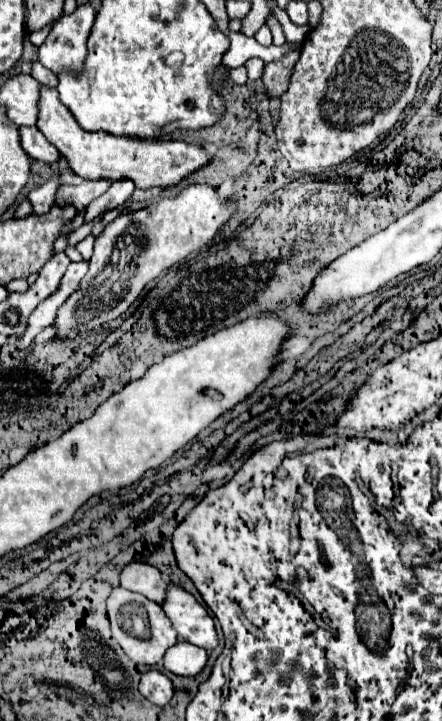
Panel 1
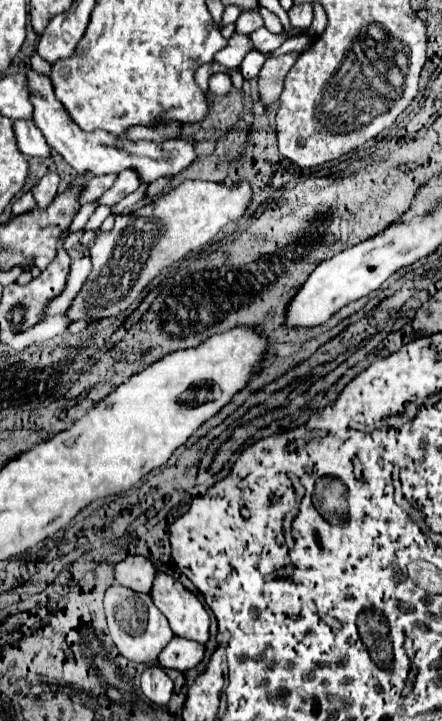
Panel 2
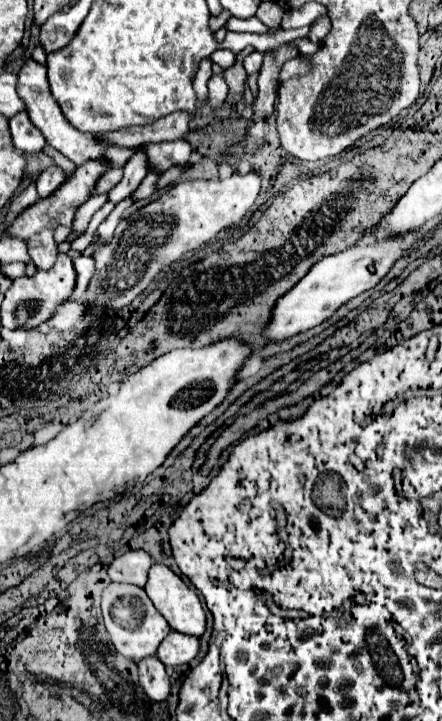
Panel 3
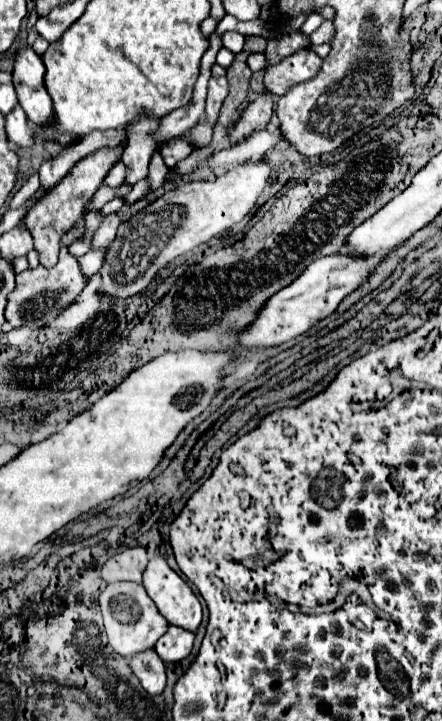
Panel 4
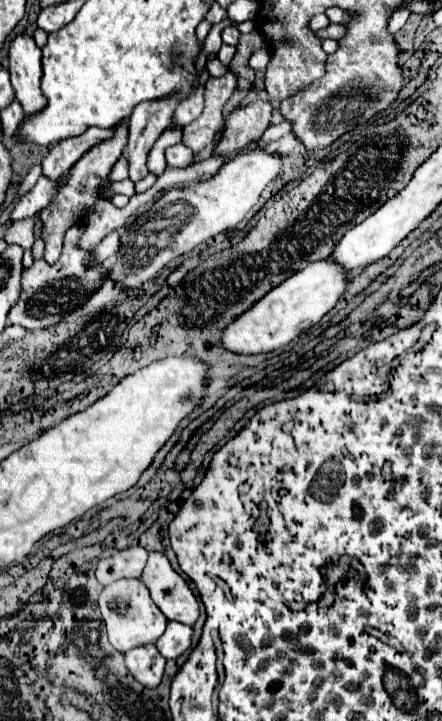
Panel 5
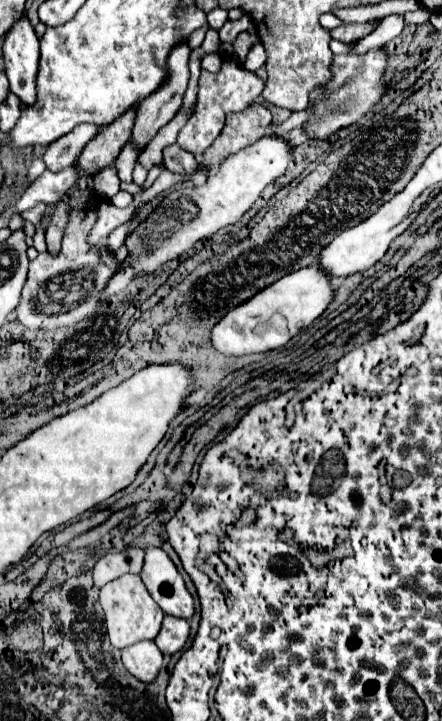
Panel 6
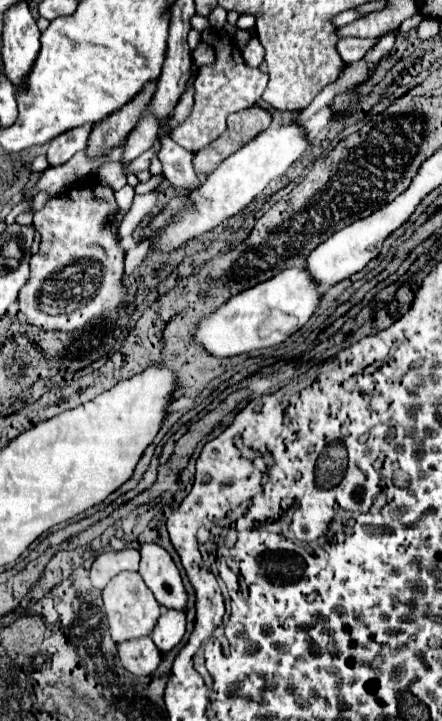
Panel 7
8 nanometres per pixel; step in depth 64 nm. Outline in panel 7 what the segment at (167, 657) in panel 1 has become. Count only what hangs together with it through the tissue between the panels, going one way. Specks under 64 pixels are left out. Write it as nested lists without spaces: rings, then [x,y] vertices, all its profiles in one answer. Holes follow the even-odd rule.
[[[162,608],[162,614],[150,634],[158,650],[168,652],[172,650],[184,636],[186,632],[186,616],[182,610],[172,610],[172,608]]]

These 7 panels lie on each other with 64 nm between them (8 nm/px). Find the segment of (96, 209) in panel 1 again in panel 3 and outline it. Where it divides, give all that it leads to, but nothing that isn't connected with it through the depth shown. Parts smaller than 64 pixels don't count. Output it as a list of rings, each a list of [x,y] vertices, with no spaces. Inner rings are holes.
[[[140,148],[134,156],[132,156],[132,160],[128,160],[126,164],[124,164],[124,178],[120,180],[120,184],[116,184],[112,190],[110,190],[110,202],[120,202],[120,200],[124,200],[128,194],[132,194],[138,186],[140,186],[140,182],[144,180],[144,176],[148,174],[148,168],[150,168],[150,164],[148,164],[148,156],[146,156],[146,152]]]

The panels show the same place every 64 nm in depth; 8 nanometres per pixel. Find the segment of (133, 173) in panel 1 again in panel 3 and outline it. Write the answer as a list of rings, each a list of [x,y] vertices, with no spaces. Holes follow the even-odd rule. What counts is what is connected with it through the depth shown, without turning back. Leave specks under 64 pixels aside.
[[[28,58],[24,62],[24,66],[20,68],[18,72],[18,84],[16,84],[16,90],[18,90],[18,96],[24,100],[26,104],[26,112],[32,120],[32,124],[44,134],[46,142],[60,150],[66,158],[70,158],[76,166],[84,164],[86,160],[94,160],[94,158],[104,158],[108,160],[112,166],[124,166],[124,162],[128,160],[130,156],[130,150],[128,148],[118,148],[118,146],[100,146],[96,142],[96,136],[94,134],[84,134],[76,128],[72,128],[66,120],[64,120],[64,114],[60,114],[60,106],[56,104],[56,100],[52,98],[50,94],[50,88],[48,88],[48,80],[46,80],[46,66],[36,62],[34,58]],[[184,139],[146,144],[150,166],[158,168],[160,172],[168,170],[174,164],[186,164],[192,152],[192,146]]]

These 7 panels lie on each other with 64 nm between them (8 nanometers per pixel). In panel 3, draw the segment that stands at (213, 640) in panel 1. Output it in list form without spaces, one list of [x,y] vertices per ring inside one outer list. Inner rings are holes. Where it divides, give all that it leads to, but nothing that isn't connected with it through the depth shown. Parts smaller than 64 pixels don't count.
[[[152,564],[152,568],[148,570],[148,582],[146,582],[146,594],[148,598],[154,602],[156,610],[168,620],[172,630],[178,630],[182,634],[190,634],[200,638],[204,634],[204,626],[206,626],[206,614],[202,610],[200,598],[196,596],[196,592],[192,588],[188,588],[180,576],[176,576],[168,566],[164,564]]]

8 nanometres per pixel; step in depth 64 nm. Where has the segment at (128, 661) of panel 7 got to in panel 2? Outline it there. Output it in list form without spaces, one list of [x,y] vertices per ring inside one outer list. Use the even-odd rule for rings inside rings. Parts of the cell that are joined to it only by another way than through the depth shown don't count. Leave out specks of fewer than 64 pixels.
[[[146,666],[142,672],[142,692],[154,704],[168,704],[172,694],[172,680],[160,666]]]

